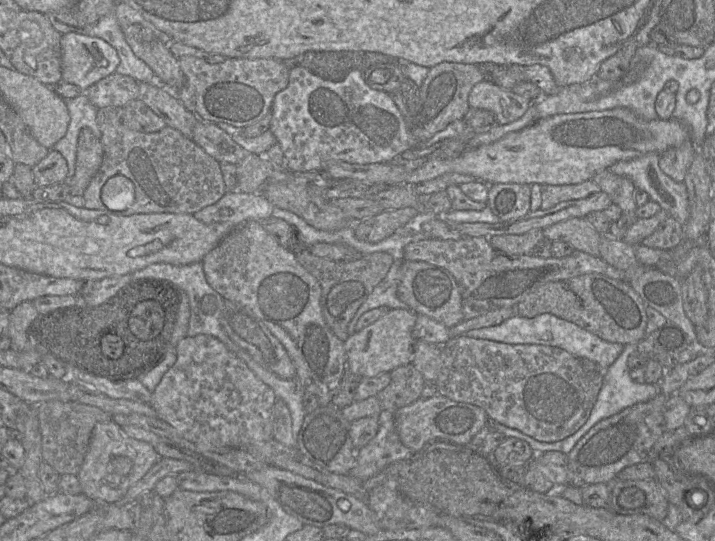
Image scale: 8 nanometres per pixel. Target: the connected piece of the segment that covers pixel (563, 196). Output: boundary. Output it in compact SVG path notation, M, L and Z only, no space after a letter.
M591 179L579 184L541 185L540 210L547 210L564 201L586 198L600 191L600 187Z

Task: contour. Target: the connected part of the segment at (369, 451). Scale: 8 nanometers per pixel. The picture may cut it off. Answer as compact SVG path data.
M382 410L377 420L377 434L367 445L356 452L356 463L349 473L364 482L380 474L389 464L410 458L413 454L413 451L406 447L399 438L395 427L395 412Z

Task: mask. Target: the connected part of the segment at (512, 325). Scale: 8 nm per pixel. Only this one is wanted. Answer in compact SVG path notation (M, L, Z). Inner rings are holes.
M515 313L499 325L470 330L464 335L507 344L536 344L561 348L575 357L595 363L602 371L613 364L624 350L622 344L602 340L578 325L548 313L533 318L521 317Z

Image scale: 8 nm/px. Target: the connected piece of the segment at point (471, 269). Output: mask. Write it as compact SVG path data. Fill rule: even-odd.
M485 237L415 240L405 246L404 260L424 261L446 269L460 286L463 302L486 311L515 308L529 293L545 283L567 280L584 274L599 273L625 281L625 272L609 265L600 256L579 250L574 250L569 256L562 258L506 255L495 250Z

